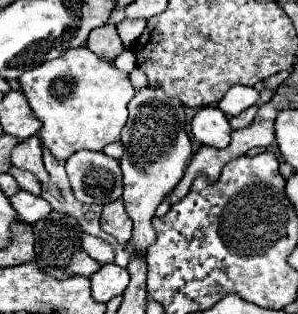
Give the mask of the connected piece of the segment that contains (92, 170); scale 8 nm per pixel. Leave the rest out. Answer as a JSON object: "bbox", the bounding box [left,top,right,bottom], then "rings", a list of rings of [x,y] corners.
{"bbox":[67,150,121,204],"rings":[[[79,150],[67,160],[67,178],[77,200],[87,204],[107,204],[121,198],[119,160],[103,152]]]}

